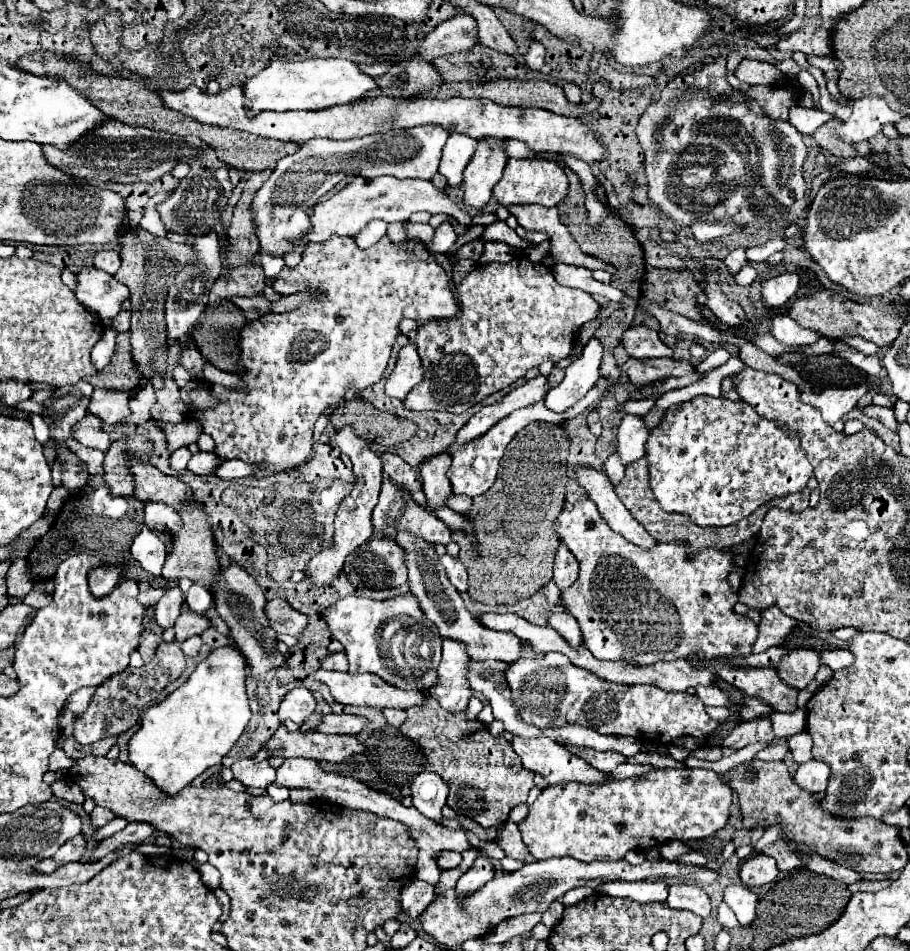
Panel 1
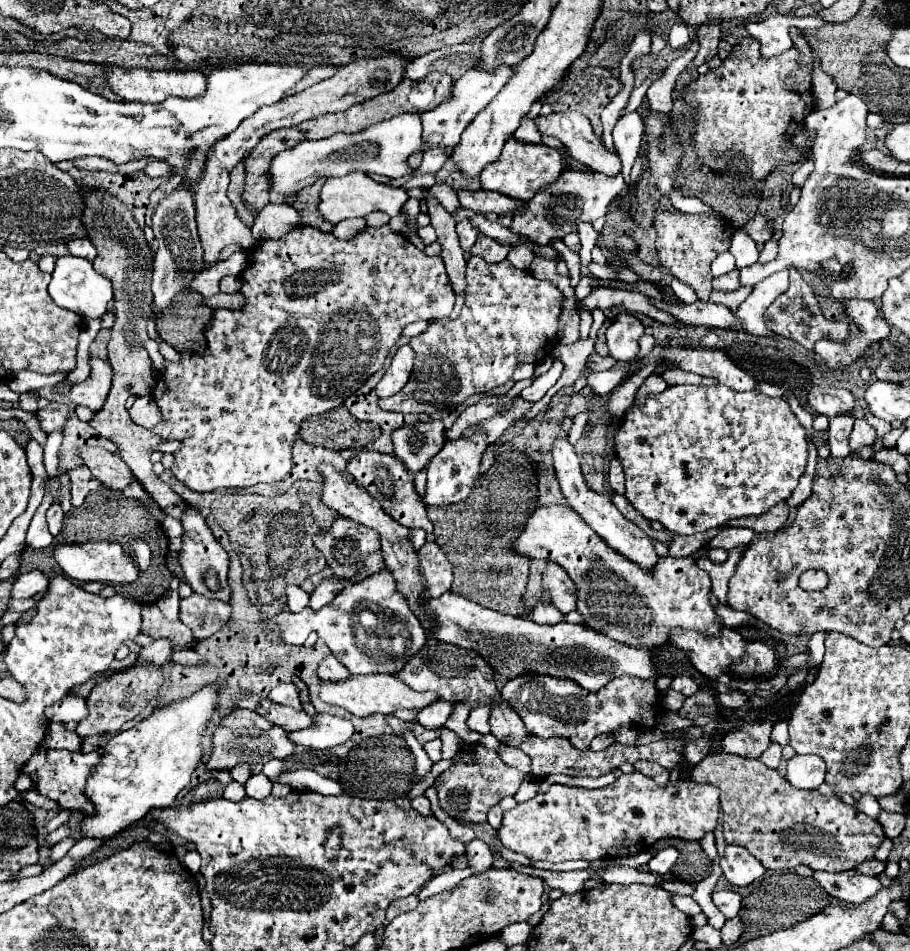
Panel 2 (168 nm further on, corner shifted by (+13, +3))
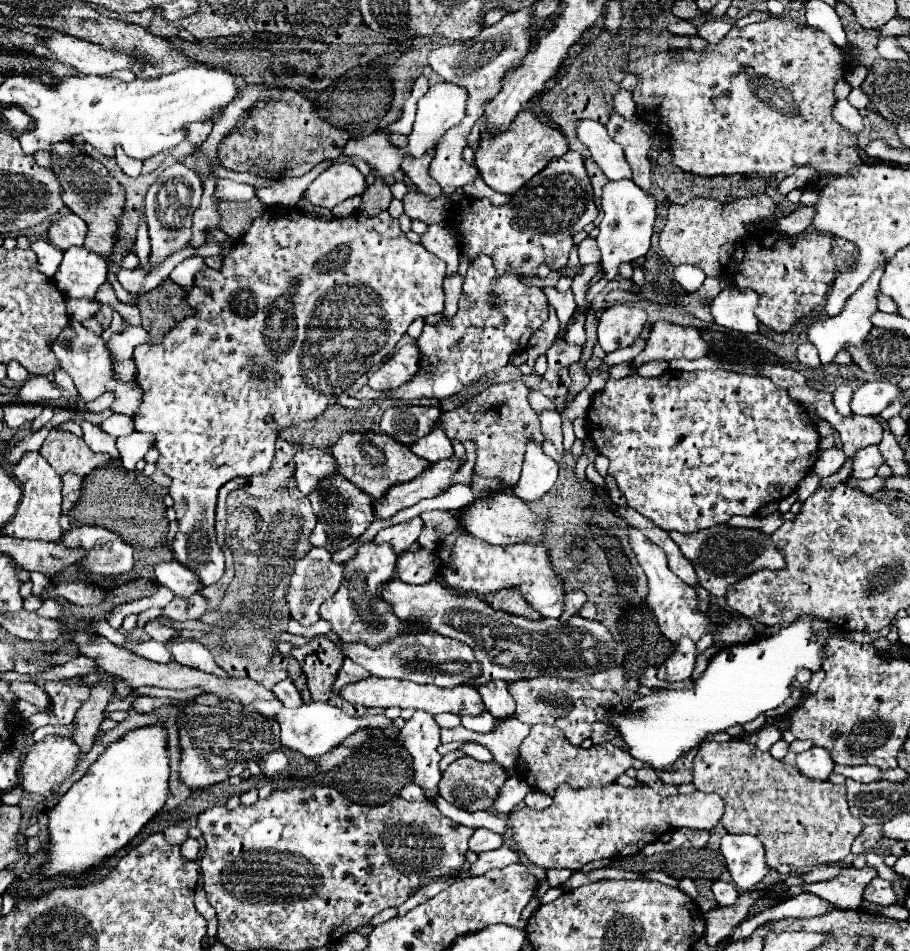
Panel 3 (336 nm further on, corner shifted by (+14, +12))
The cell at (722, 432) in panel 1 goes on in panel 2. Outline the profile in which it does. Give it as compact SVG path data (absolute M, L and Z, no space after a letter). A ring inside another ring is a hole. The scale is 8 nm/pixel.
M674 385L666 387L662 393L648 395L642 405L632 405L624 413L624 421L618 427L614 435L614 449L616 457L622 463L624 469L624 489L626 489L626 499L634 505L638 513L642 513L648 521L658 521L662 523L668 531L678 533L678 535L694 535L700 531L710 531L714 527L726 525L730 519L738 517L748 517L748 515L762 515L766 513L772 505L786 501L794 487L798 485L800 475L806 469L806 457L808 457L808 441L806 441L806 431L798 423L796 415L792 413L790 405L784 399L778 397L766 397L756 391L734 391L726 385L714 385L714 387L704 387L704 385Z

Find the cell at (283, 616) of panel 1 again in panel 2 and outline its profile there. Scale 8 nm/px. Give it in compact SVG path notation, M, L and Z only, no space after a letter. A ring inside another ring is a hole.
M192 593L180 599L180 621L190 627L196 639L206 639L214 635L230 617L230 607L226 603Z

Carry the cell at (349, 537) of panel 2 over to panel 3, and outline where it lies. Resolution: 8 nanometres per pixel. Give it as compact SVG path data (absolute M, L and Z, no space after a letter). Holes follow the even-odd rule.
M339 474L321 482L321 488L317 488L317 492L309 494L309 500L311 500L315 516L317 516L317 526L311 532L309 542L313 546L323 546L329 552L347 548L375 520L373 506L371 506L373 500L363 490L357 490L355 484L351 484L349 480L345 480Z

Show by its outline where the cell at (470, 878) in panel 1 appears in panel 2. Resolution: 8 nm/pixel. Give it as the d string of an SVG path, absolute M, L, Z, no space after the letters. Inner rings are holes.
M472 839L466 847L466 859L472 871L484 873L494 863L494 851L482 839Z

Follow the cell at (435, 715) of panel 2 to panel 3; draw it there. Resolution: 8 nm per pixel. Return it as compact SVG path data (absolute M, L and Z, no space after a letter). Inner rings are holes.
M417 710L411 720L401 728L401 740L403 746L413 756L413 768L415 778L413 782L425 788L425 796L437 796L437 784L441 780L439 772L439 760L437 746L439 740L439 724L429 712Z

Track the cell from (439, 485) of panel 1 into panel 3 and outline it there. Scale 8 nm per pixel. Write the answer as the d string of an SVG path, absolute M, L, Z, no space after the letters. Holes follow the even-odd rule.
M399 406L387 408L381 416L379 426L385 434L395 438L397 442L405 442L407 446L411 446L413 442L435 430L439 416L441 416L439 408Z

